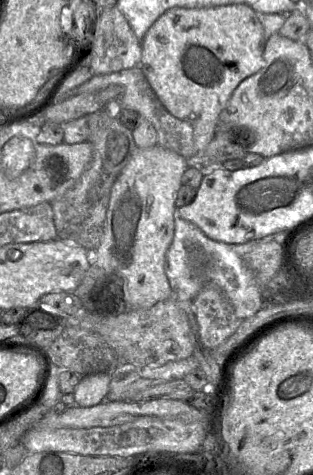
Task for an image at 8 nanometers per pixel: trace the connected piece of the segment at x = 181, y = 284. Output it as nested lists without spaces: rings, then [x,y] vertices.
[[[177,208],[175,211],[174,237],[166,253],[165,272],[175,300],[194,300],[204,288],[218,287],[230,300],[235,314],[240,320],[253,316],[264,305],[264,297],[257,280],[243,258],[234,250],[234,244],[208,238],[195,224],[179,217]]]

